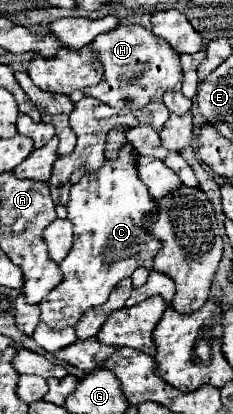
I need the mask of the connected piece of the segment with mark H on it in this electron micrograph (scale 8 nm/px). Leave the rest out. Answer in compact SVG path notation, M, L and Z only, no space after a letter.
M118 24L110 32L102 32L92 48L104 62L104 80L100 86L84 90L84 96L96 98L112 108L144 108L150 102L160 102L166 90L182 88L180 54L170 48L166 40L160 40L150 30L138 24Z

